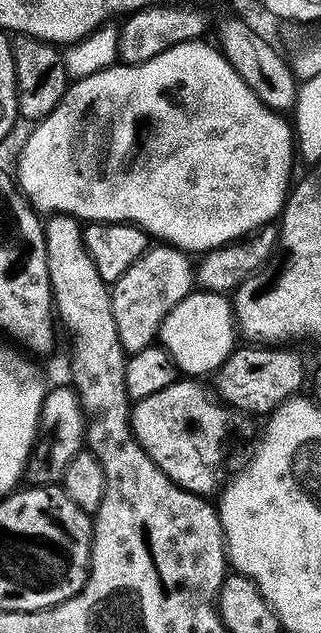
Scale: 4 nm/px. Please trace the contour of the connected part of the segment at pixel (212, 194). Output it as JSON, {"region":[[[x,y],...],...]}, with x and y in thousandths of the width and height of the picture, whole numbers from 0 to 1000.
{"region":[[[639,63],[545,70],[545,76],[520,76],[520,82],[470,88],[470,95],[436,98],[427,104],[355,101],[283,120],[218,128],[181,167],[93,204],[103,207],[81,215],[78,226],[65,231],[65,245],[53,250],[53,292],[65,295],[69,306],[106,332],[140,341],[224,341],[268,352],[408,351],[480,378],[579,398],[667,395],[841,355],[885,332],[888,314],[907,299],[907,283],[916,280],[916,201],[885,179],[844,174],[832,164],[819,164],[819,158],[807,158],[807,152],[794,152],[794,145],[769,139],[757,120],[745,120],[745,114],[720,107],[698,84],[673,71],[664,73],[648,73]]]}

